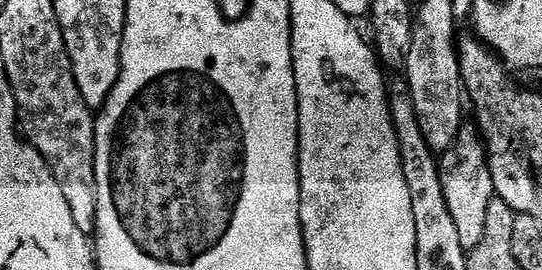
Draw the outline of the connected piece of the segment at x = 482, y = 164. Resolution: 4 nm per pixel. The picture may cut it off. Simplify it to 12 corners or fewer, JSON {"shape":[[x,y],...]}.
{"shape":[[461,126],[438,166],[465,249],[482,239],[494,198],[486,148]]}

